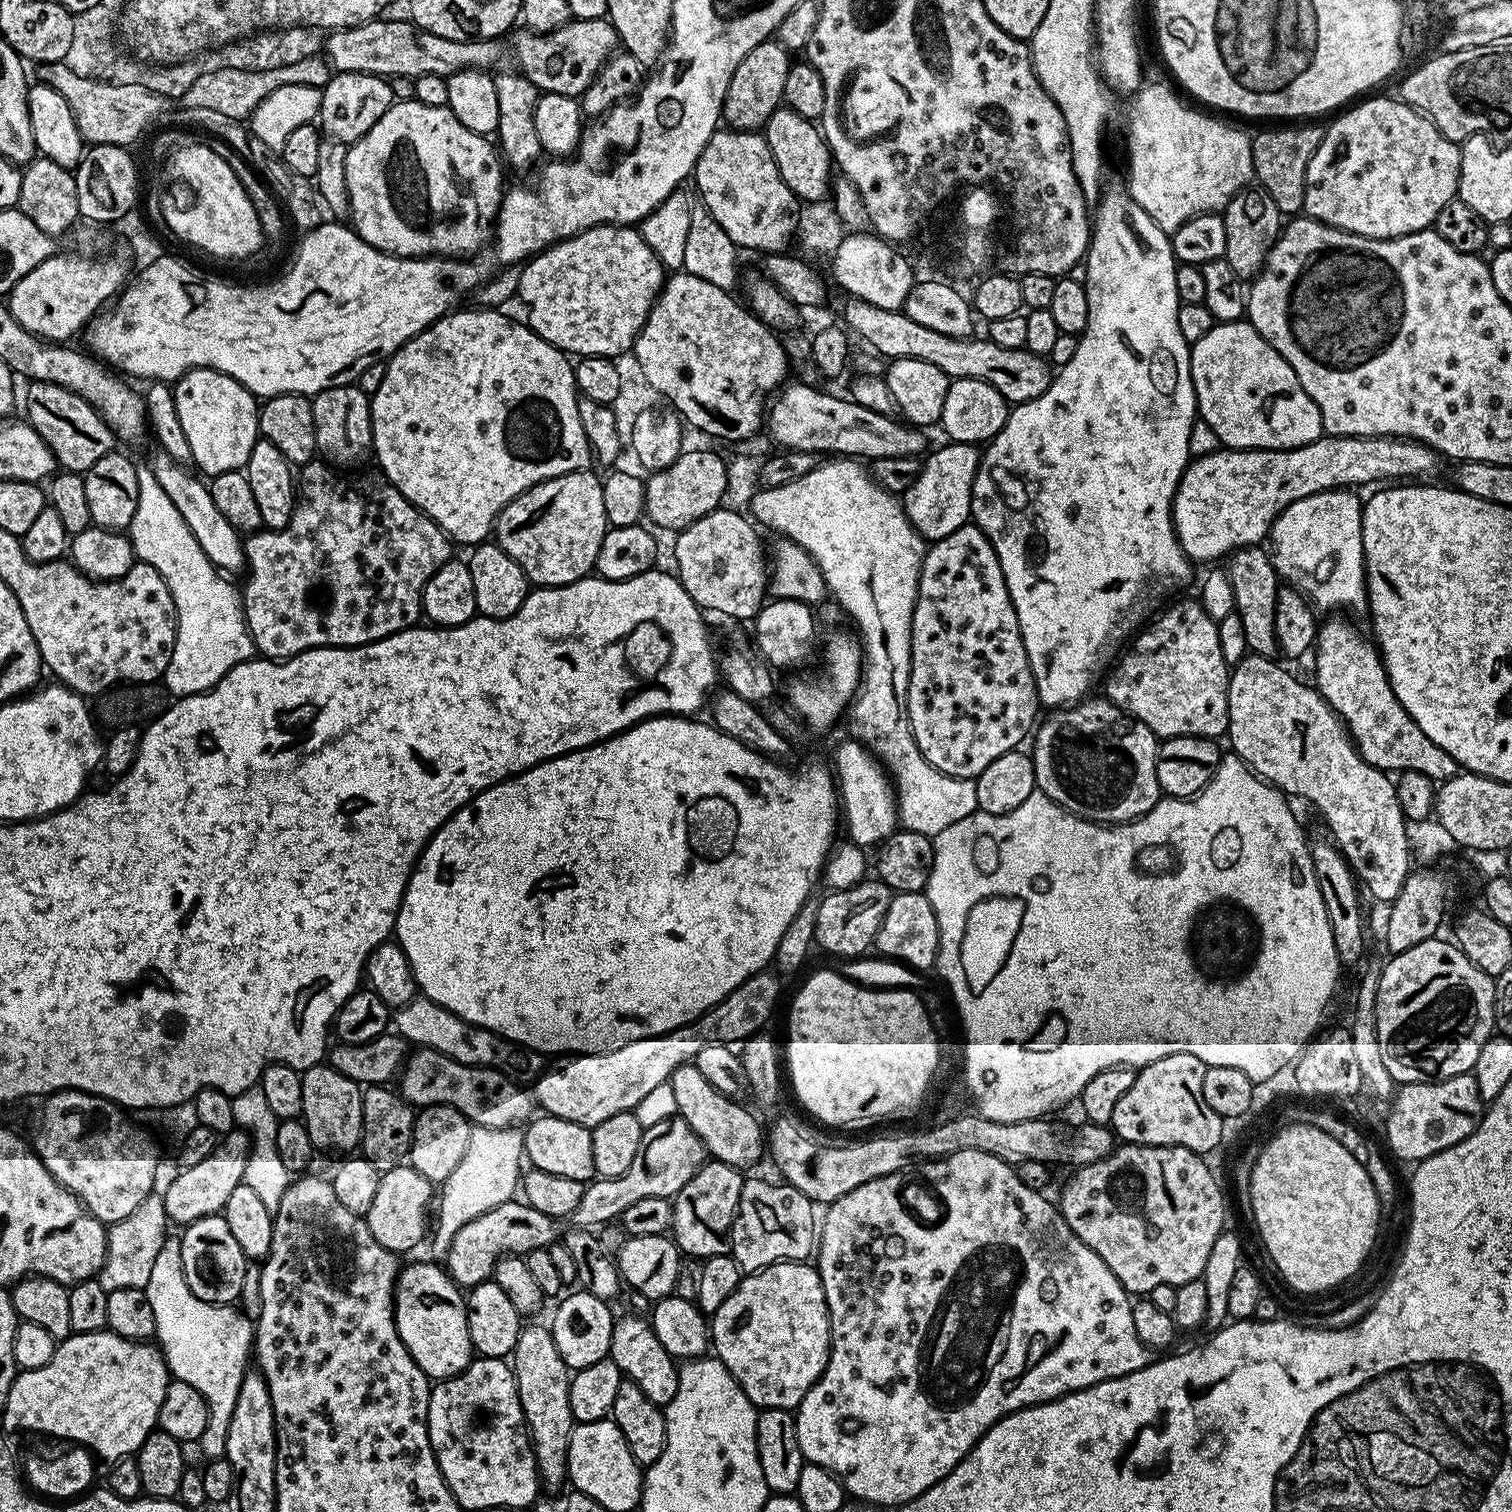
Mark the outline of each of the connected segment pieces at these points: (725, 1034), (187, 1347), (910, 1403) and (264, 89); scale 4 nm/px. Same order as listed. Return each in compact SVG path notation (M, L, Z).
M771 971L756 972L749 980L742 982L721 1004L715 1004L711 1010L702 1013L696 1020L689 1024L683 1024L672 1032L663 1032L661 1036L651 1036L630 1042L621 1048L615 1048L612 1052L589 1052L587 1054L568 1054L556 1065L549 1067L540 1073L534 1081L534 1100L540 1104L545 1113L557 1116L566 1122L581 1124L584 1128L596 1128L606 1118L614 1118L619 1112L630 1112L639 1109L639 1104L647 1098L651 1092L656 1092L660 1087L667 1085L672 1078L672 1072L683 1064L695 1061L698 1050L702 1046L711 1044L739 1045L750 1039L764 1028L763 1024L772 1016L776 1008L776 999L780 996L779 975L771 976Z
M167 1238L162 1243L150 1280L143 1289L150 1307L154 1309L155 1339L164 1353L169 1373L175 1379L194 1386L194 1390L198 1390L208 1403L206 1430L199 1438L198 1447L205 1452L205 1457L223 1457L234 1404L254 1346L253 1321L248 1320L239 1307L211 1304L191 1292L183 1272L182 1246L176 1238Z
M966 1149L950 1153L939 1160L927 1161L923 1167L932 1175L932 1180L936 1180L936 1188L940 1188L940 1192L944 1192L944 1200L948 1200L948 1224L944 1224L944 1228L935 1228L933 1232L924 1232L924 1228L916 1228L916 1224L912 1224L912 1220L908 1220L908 1216L904 1216L904 1212L900 1212L900 1204L896 1204L896 1180L888 1180L886 1177L863 1182L862 1185L855 1186L854 1190L850 1190L848 1194L843 1194L837 1201L827 1205L825 1212L828 1213L825 1216L823 1213L822 1223L818 1228L818 1251L814 1256L814 1264L820 1273L820 1281L824 1287L828 1321L832 1327L832 1349L828 1352L826 1370L820 1375L815 1386L804 1395L800 1407L795 1413L798 1446L807 1463L817 1464L826 1470L835 1472L840 1477L840 1482L849 1497L869 1506L881 1504L884 1508L893 1507L892 1509L902 1504L909 1504L911 1500L917 1500L926 1490L930 1490L930 1486L934 1486L939 1480L946 1478L950 1474L950 1470L954 1470L954 1466L958 1466L958 1462L962 1462L962 1458L966 1458L968 1451L982 1439L986 1430L990 1430L990 1426L998 1423L1003 1416L1008 1416L1011 1412L1017 1412L1035 1404L1045 1404L1048 1400L1056 1400L1068 1392L1077 1392L1083 1388L1125 1376L1134 1370L1142 1370L1150 1362L1149 1349L1145 1348L1142 1342L1138 1342L1138 1334L1134 1334L1133 1301L1130 1299L1130 1293L1120 1285L1118 1278L1114 1278L1110 1266L1106 1266L1106 1262L1102 1262L1102 1258L1098 1258L1098 1254L1094 1254L1094 1250L1090 1250L1090 1246L1086 1246L1086 1242L1082 1242L1082 1238L1078 1238L1074 1234L1074 1230L1070 1230L1070 1226L1064 1221L1064 1215L1060 1213L1059 1207L1053 1201L1051 1204L1043 1191L1031 1189L1019 1180L1013 1165L1003 1161L1002 1158L995 1157L992 1153L983 1153L982 1150L978 1149Z
M305 53L298 62L288 63L277 69L264 71L236 70L223 67L222 70L206 71L196 78L189 90L180 99L182 108L212 110L232 122L238 118L247 119L267 97L282 85L310 85L311 88L323 89L332 77L332 68L327 59L320 53Z

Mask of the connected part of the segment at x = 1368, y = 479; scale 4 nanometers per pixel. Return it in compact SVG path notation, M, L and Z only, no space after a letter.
M1321 434L1314 442L1297 448L1230 448L1224 446L1205 456L1195 457L1185 468L1182 478L1176 487L1176 496L1172 499L1172 527L1176 530L1180 549L1184 551L1184 555L1188 557L1189 561L1216 560L1219 556L1225 555L1224 557L1227 557L1229 554L1237 552L1240 548L1250 548L1267 541L1272 530L1272 523L1280 517L1282 510L1286 510L1286 506L1298 502L1302 498L1310 498L1310 494L1333 490L1348 490L1356 486L1352 484L1377 483L1376 485L1379 485L1381 482L1416 482L1424 478L1420 476L1434 475L1439 470L1440 463L1442 463L1440 453L1429 448L1427 444L1420 444L1416 440L1402 440L1394 436L1330 436Z

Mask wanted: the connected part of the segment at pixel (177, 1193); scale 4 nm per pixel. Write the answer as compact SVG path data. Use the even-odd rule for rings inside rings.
M233 1130L223 1137L222 1143L216 1147L214 1154L198 1166L177 1171L177 1176L168 1184L168 1189L162 1192L167 1219L179 1226L195 1222L196 1219L206 1218L208 1215L223 1213L226 1198L230 1198L234 1186L238 1186L244 1179L247 1158L250 1147L250 1137L244 1130Z

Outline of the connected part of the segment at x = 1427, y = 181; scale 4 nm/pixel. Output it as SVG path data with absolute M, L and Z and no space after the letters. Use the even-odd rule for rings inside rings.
M1375 96L1361 99L1352 106L1357 108L1344 110L1349 112L1341 111L1341 116L1324 128L1322 142L1306 166L1303 211L1312 219L1338 230L1385 240L1431 229L1438 218L1438 210L1442 210L1446 202L1457 199L1460 144L1446 138L1432 120L1403 100Z

